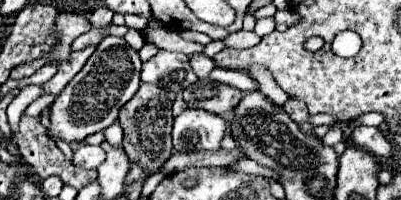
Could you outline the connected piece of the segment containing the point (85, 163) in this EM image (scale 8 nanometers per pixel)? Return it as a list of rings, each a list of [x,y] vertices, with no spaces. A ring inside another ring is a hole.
[[[80,144],[74,150],[72,156],[72,164],[74,166],[82,166],[82,168],[98,168],[104,162],[106,154],[102,150],[102,146],[88,146],[88,144]]]

